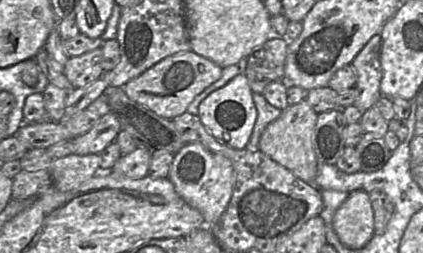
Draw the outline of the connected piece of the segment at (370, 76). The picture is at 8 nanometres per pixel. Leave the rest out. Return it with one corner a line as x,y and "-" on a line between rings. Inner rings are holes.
381,34
374,35
356,55
352,61
357,74
357,98
354,106
362,113
373,107
381,97
380,83
382,68
380,50
382,46

